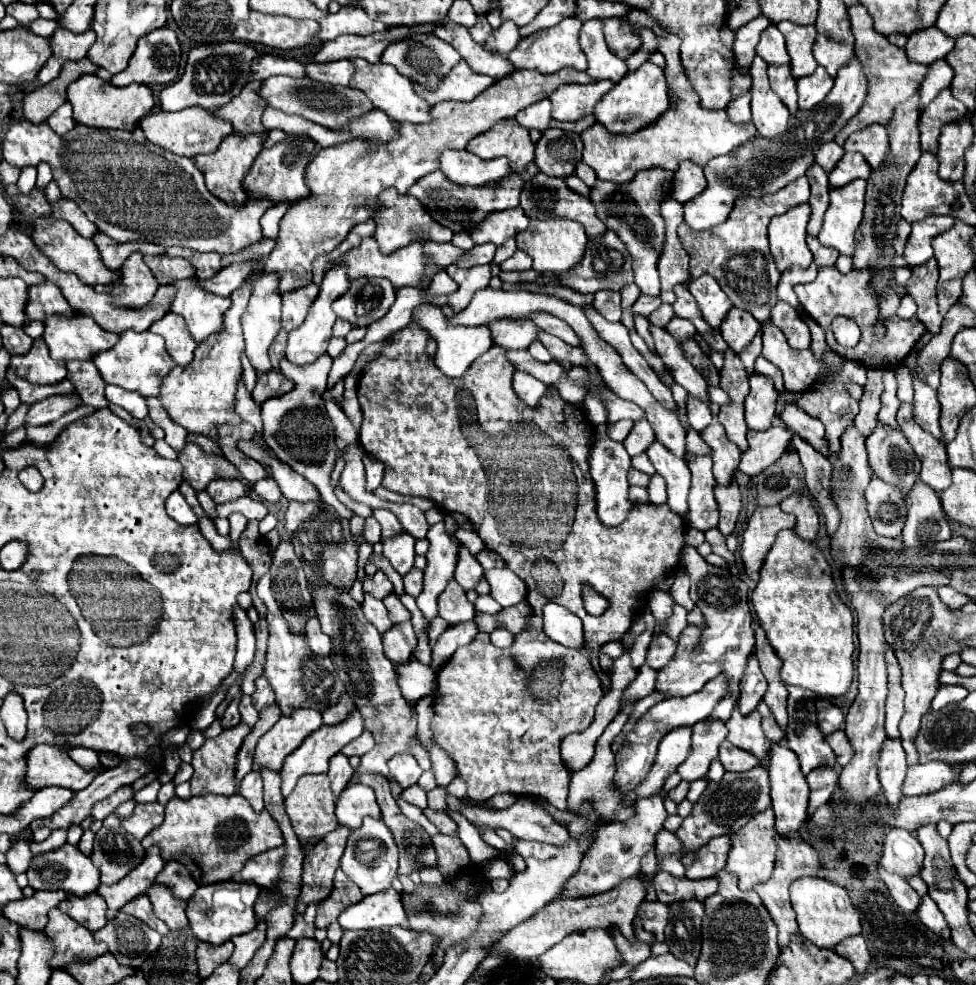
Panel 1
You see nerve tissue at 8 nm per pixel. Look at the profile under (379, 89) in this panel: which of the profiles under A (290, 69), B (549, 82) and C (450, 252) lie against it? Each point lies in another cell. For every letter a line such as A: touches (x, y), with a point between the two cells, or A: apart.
A: apart
B: touches (418, 123)
C: apart

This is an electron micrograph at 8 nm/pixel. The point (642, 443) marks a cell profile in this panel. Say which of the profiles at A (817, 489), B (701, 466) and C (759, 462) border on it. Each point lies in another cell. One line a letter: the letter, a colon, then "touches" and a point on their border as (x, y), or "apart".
A: apart
B: apart
C: apart

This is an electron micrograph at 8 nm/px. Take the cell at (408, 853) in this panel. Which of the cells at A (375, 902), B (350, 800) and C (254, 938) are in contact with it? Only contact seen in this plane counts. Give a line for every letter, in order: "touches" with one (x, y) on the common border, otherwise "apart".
A: apart
B: touches (375, 796)
C: apart

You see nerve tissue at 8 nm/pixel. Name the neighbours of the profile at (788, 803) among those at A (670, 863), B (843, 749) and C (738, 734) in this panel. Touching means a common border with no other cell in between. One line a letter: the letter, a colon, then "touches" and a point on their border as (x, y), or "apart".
A: touches (769, 784)
B: apart
C: touches (767, 753)

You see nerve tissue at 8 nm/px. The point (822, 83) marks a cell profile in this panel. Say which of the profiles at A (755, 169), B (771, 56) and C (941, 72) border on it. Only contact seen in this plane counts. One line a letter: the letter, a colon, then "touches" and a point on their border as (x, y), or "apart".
A: touches (822, 100)
B: apart
C: apart

